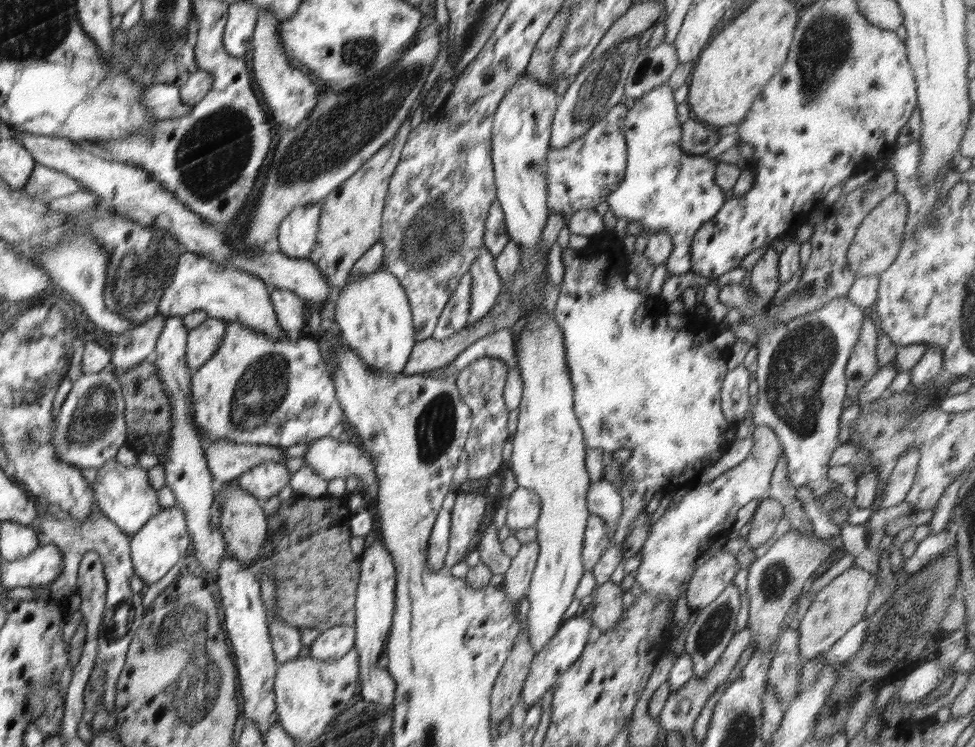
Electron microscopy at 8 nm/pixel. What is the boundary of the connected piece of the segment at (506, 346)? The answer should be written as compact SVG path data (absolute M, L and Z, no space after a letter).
M502 329L473 342L466 350L463 350L451 363L444 366L445 378L456 377L459 372L485 356L493 356L506 360L506 364L512 364L516 358L511 329Z

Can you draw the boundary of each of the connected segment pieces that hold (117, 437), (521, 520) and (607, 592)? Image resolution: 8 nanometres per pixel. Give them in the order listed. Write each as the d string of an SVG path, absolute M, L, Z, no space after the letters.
M110 368L86 373L74 382L54 417L53 448L62 462L76 468L100 469L126 444L125 400Z
M518 487L503 504L508 510L505 524L512 532L535 526L540 511L540 497L530 488Z
M609 579L594 588L594 608L592 608L592 621L596 627L604 632L610 632L622 618L623 590Z

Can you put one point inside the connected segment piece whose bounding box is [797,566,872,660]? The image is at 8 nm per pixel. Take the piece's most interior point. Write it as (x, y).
(841, 604)

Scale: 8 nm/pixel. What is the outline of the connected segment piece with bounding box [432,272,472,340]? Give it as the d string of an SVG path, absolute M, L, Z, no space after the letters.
M469 272L463 274L456 290L438 317L437 325L432 333L434 339L444 340L467 326L467 316L471 303L471 286L472 275Z

